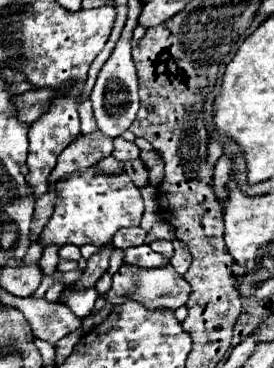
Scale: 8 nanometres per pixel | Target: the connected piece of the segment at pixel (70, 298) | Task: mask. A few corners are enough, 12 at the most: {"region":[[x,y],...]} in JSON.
{"region":[[64,286],[60,298],[78,316],[92,312],[98,298],[92,290],[68,290]]}

